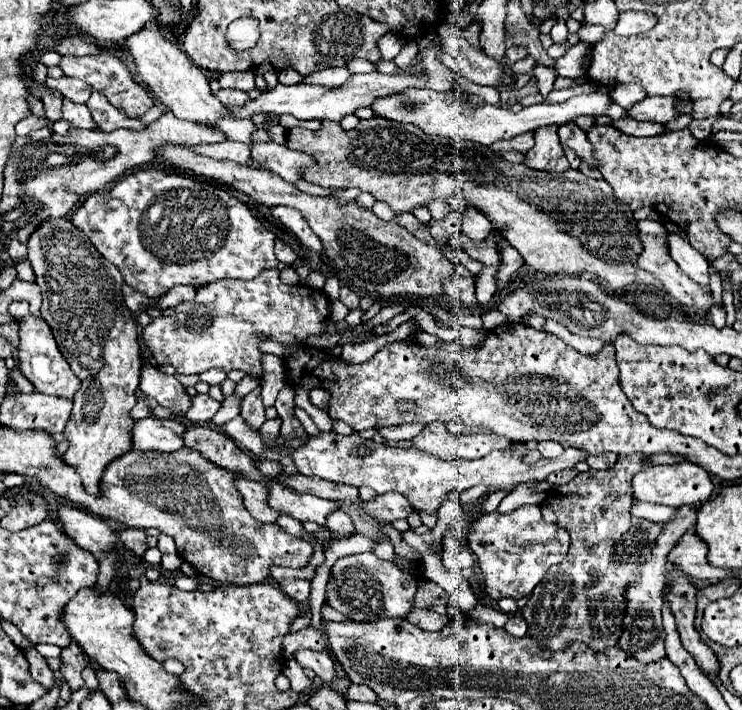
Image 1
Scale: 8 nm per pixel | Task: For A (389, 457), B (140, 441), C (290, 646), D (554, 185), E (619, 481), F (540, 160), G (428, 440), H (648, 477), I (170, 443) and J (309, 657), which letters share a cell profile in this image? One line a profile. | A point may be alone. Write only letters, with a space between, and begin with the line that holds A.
A
B I
C
D
E
F
G
H
J

